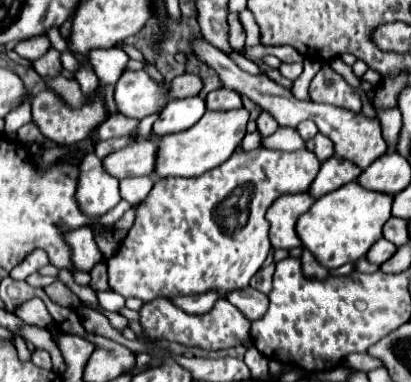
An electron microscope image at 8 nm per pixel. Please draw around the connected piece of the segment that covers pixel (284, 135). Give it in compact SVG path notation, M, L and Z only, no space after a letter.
M278 129L274 135L262 139L260 147L264 149L276 149L276 151L298 151L300 147L306 147L300 135L296 135L294 129Z

